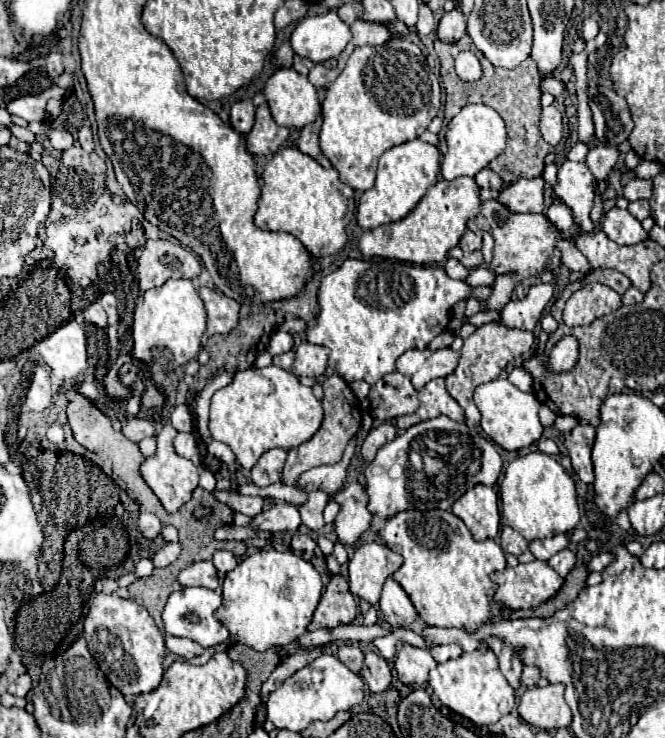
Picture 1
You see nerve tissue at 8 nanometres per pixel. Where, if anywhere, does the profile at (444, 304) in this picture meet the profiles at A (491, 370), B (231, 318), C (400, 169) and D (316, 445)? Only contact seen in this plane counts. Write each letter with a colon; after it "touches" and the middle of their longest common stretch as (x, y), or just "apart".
A: apart
B: apart
C: apart
D: touches (342, 378)

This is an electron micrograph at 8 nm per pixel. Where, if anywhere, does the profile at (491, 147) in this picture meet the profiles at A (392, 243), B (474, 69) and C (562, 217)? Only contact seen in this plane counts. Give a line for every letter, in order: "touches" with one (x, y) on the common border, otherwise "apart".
A: touches (458, 177)
B: apart
C: apart

